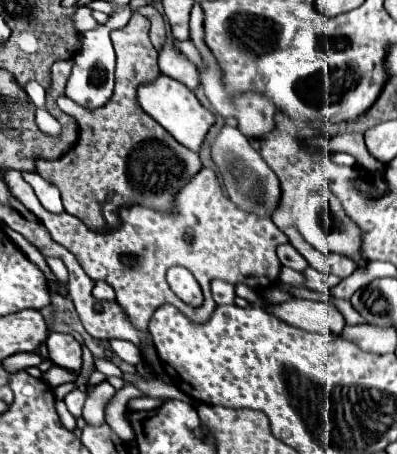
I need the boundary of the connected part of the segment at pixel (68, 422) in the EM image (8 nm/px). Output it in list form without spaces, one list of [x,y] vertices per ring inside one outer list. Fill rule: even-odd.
[[[57,401],[57,413],[59,413],[59,417],[61,417],[61,423],[67,427],[67,429],[75,429],[75,417],[67,411],[67,407],[65,407],[65,403],[63,401]]]

